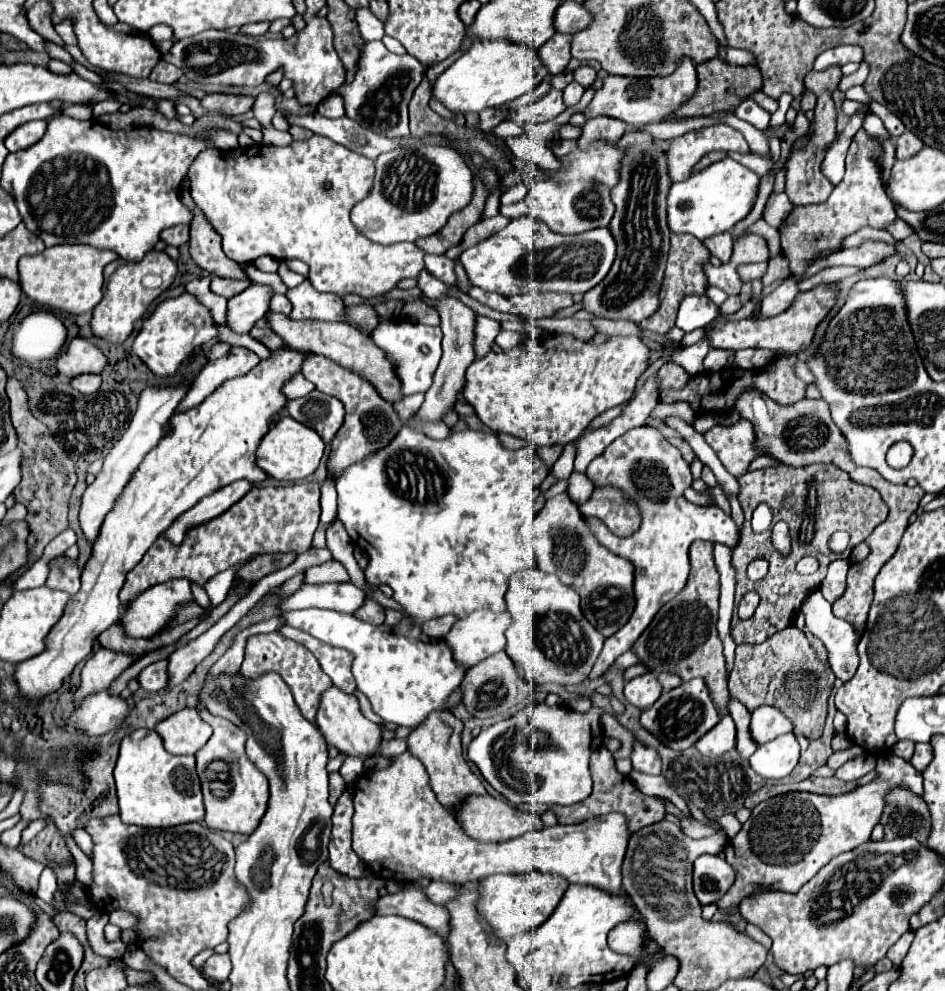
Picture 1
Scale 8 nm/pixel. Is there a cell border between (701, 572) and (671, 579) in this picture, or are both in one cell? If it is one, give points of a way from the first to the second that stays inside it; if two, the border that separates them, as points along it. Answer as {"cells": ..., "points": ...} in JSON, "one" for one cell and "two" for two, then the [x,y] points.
{"cells":"two","points":[[656,616],[656,613],[666,603],[677,597],[686,586],[689,572],[691,571],[689,562],[690,545],[698,540],[710,541],[713,544]]}

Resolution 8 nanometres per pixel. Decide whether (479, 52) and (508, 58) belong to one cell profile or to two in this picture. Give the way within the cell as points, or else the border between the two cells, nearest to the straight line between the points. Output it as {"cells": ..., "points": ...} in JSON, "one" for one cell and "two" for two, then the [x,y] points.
{"cells":"one","points":[[494,54]]}

